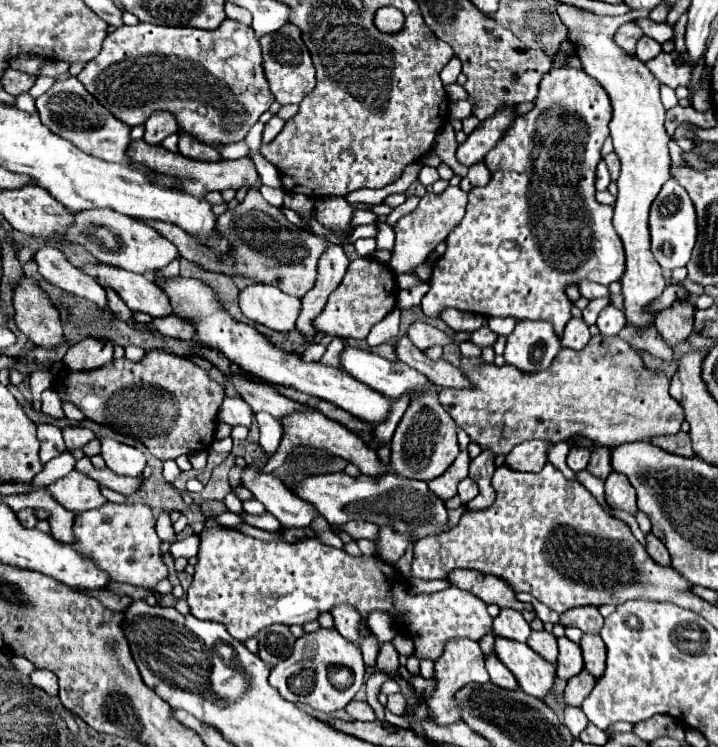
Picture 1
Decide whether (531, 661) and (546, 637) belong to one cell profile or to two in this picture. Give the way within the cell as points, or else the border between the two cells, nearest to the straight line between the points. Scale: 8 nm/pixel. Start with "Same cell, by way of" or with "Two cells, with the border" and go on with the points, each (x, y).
Two cells, with the border (526, 642), (535, 652), (537, 652), (537, 654), (539, 654), (539, 656), (542, 656), (545, 660), (547, 660), (548, 663), (554, 664), (555, 666)

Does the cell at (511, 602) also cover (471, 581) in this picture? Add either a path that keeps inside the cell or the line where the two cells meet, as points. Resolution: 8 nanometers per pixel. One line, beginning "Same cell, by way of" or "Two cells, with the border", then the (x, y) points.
Same cell, by way of (491, 591)

